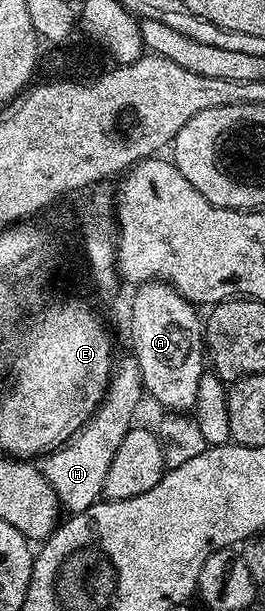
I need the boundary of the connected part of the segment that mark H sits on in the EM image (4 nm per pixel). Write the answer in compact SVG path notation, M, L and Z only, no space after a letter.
M126 355L122 362L115 364L110 371L110 382L106 393L92 414L90 421L84 423L71 435L70 440L45 454L40 468L52 491L56 491L59 506L67 514L83 513L104 497L104 479L108 479L108 467L112 467L112 455L116 447L124 443L124 435L132 428L130 421L138 404L144 398L140 367L132 355Z

